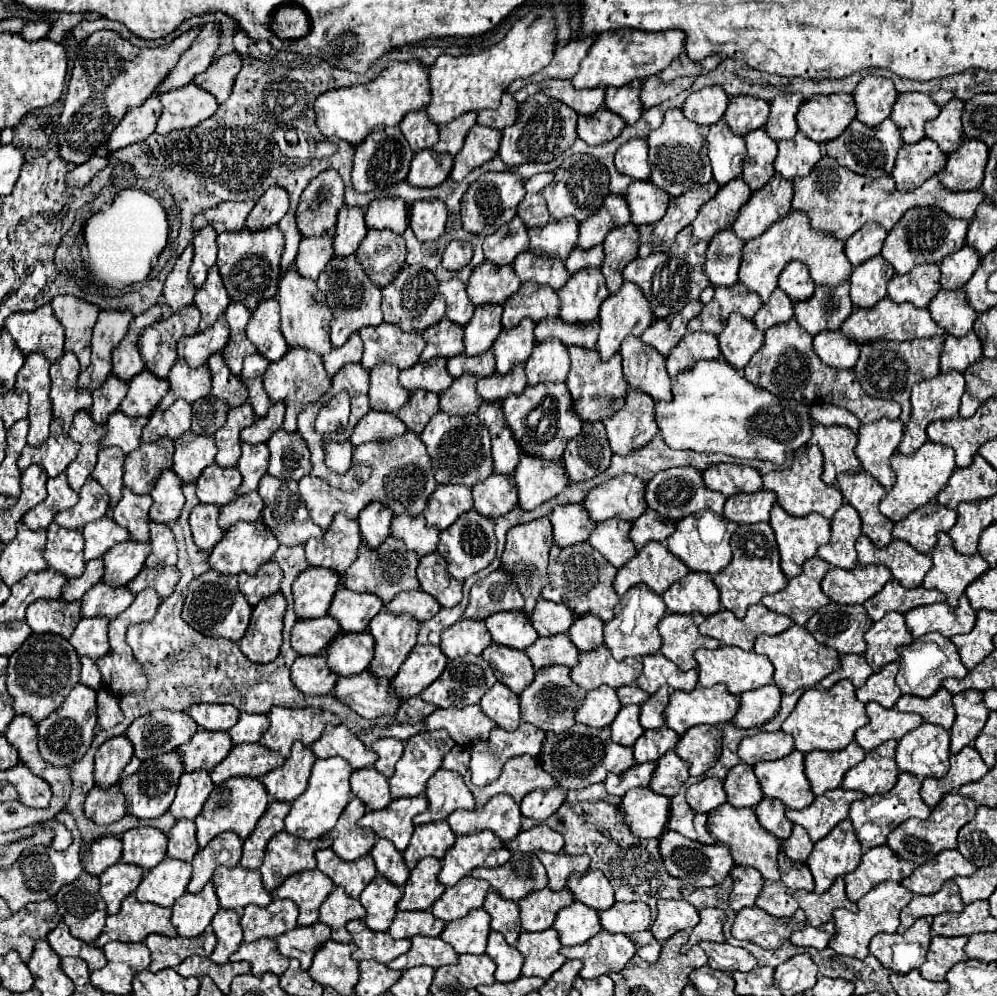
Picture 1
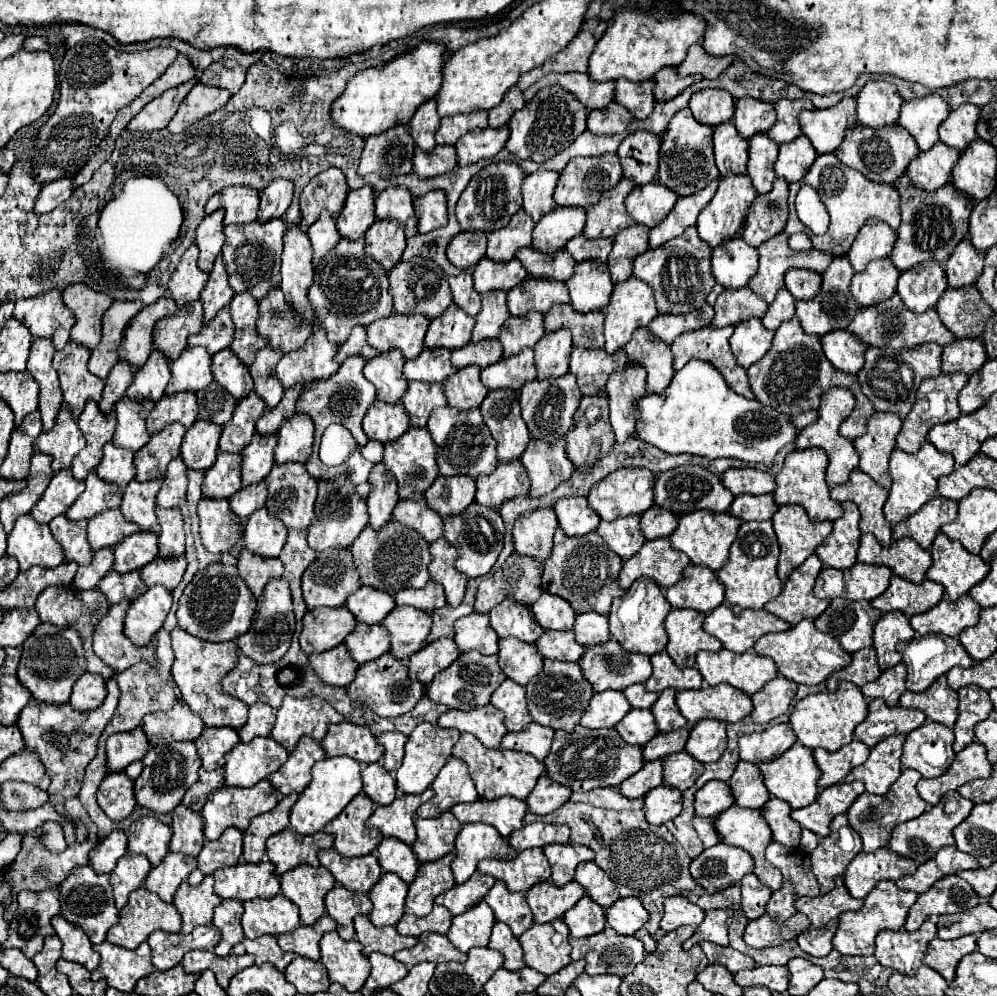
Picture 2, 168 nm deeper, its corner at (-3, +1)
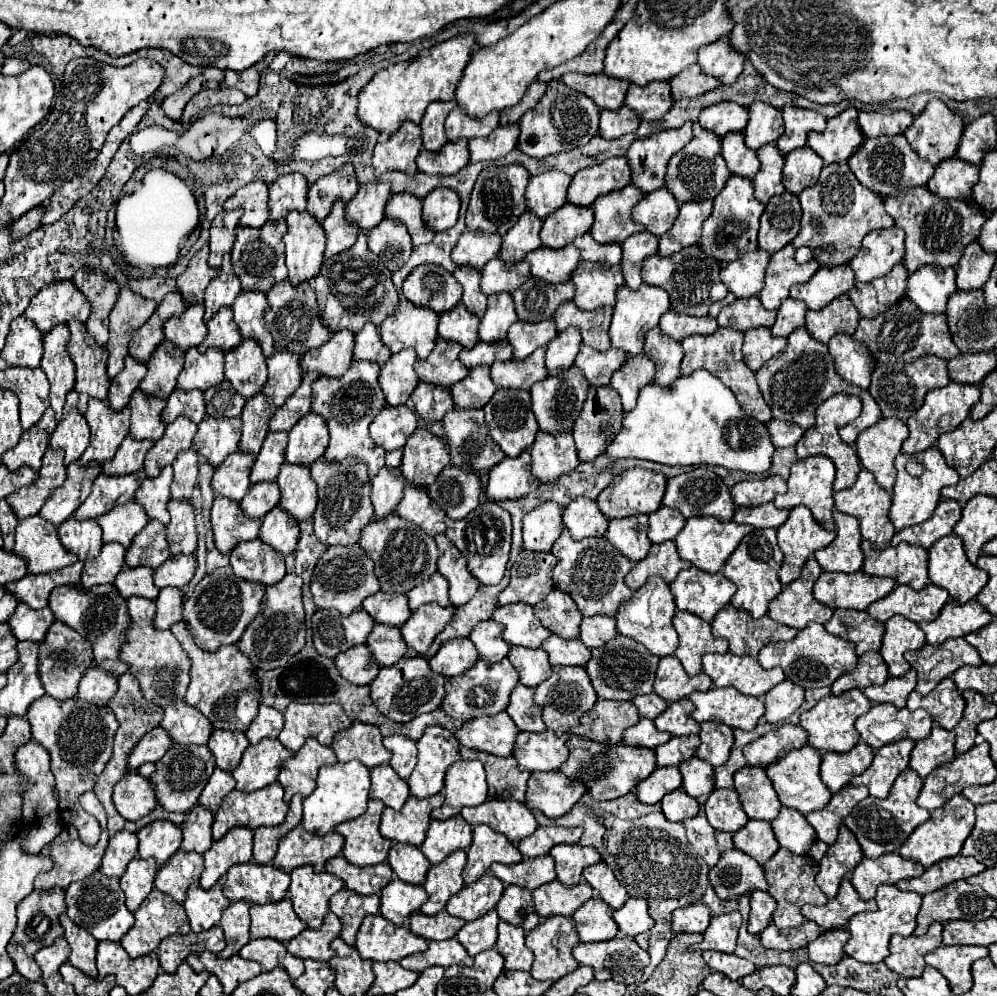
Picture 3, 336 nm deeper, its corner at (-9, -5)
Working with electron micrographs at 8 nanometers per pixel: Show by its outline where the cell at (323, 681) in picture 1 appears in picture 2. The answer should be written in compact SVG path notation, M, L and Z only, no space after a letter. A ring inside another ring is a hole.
M344 644L322 654L312 654L310 666L314 668L316 676L330 686L348 686L358 670L358 664L350 658Z

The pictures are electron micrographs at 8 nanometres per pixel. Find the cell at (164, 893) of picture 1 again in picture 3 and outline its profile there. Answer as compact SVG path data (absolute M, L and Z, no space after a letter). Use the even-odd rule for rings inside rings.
M182 848L158 870L156 888L172 896L178 904L184 902L186 890L192 882L198 882L204 870L202 856L198 852L184 852Z

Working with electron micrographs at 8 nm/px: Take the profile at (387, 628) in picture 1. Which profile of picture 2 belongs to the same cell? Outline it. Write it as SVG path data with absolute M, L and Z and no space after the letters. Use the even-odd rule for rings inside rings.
M396 606L382 622L390 632L390 654L394 658L408 658L418 652L432 626L428 612L422 612L412 606Z

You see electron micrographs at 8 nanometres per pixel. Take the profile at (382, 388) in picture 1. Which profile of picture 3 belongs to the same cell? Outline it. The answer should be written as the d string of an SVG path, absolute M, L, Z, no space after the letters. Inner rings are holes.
M402 350L398 354L392 354L390 360L380 370L380 386L386 396L386 402L390 406L406 404L410 394L414 392L418 378L414 372L416 352L414 350Z

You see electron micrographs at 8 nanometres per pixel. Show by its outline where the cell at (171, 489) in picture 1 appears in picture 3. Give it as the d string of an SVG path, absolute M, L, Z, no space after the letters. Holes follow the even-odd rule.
M190 448L178 454L178 460L172 464L174 482L172 482L172 498L174 500L190 500L192 490L196 486L198 476L198 456L196 450Z

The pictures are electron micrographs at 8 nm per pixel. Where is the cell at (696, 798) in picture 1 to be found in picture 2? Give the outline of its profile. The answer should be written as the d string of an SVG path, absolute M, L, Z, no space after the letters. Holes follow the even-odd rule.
M722 780L706 782L696 792L696 798L694 798L696 816L718 816L732 804L734 804L734 796L730 792L730 786Z

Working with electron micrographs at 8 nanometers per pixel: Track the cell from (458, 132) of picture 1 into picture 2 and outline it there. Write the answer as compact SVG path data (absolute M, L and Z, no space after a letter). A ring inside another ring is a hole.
M472 112L472 114L454 114L448 118L442 118L440 128L436 132L436 144L446 146L446 144L456 144L460 136L474 128L486 128L488 126L488 112Z

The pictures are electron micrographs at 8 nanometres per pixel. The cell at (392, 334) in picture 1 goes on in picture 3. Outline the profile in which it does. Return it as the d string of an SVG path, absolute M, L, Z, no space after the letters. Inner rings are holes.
M402 296L394 314L380 324L380 334L382 342L392 352L414 348L418 358L428 358L438 338L436 328L438 328L438 314L434 310L414 306Z

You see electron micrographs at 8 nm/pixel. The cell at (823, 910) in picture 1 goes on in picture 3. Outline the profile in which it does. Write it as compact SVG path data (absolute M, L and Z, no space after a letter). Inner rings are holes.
M844 878L840 882L840 890L838 890L836 898L828 900L828 904L824 904L824 906L806 904L802 908L802 916L806 920L816 922L822 930L832 930L832 928L844 928L854 914L866 912L866 910L876 910L876 902L874 900L862 900L856 894L850 880Z

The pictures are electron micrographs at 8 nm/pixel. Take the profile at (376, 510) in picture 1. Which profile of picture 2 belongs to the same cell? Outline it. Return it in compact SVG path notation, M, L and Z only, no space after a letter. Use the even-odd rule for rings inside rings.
M376 464L372 468L368 482L372 484L372 492L366 498L370 512L370 526L374 530L380 530L386 522L392 520L392 510L398 502L396 484L394 484L394 476L390 476L390 472L386 472L382 464Z

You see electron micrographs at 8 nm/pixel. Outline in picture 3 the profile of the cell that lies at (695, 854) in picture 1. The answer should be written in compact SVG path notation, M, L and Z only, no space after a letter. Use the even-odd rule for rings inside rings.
M736 848L722 852L718 864L710 870L710 882L722 900L734 900L754 890L768 890L764 868Z

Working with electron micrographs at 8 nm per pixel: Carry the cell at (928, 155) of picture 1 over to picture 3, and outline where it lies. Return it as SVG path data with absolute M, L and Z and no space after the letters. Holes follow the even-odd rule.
M960 158L944 160L936 166L932 182L928 182L928 190L940 198L956 198L956 200L974 202L972 186L976 184L978 172L980 172L978 166L968 164Z

